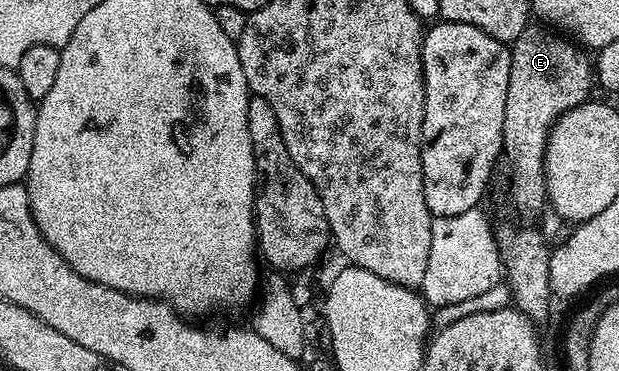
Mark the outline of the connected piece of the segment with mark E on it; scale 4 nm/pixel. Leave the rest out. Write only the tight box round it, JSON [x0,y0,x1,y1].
[503,25,595,215]

